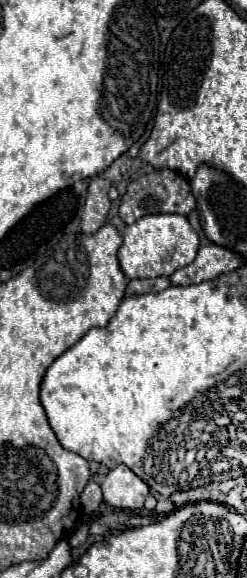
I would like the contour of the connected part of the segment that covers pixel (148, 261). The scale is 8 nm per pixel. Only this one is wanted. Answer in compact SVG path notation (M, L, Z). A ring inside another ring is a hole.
M167 213L167 215L145 215L123 231L123 245L119 247L119 265L129 279L147 279L173 275L177 269L189 265L199 249L199 239L195 229L189 225L187 217Z

